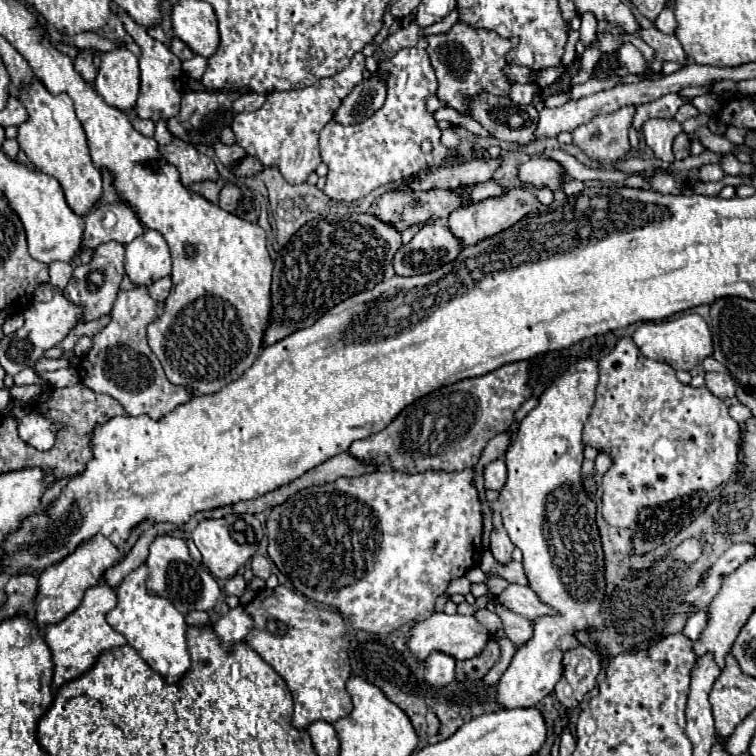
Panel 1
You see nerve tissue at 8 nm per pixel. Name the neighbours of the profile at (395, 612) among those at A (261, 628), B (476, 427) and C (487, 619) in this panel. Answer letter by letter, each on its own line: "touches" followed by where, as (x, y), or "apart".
A: touches (305, 596)
B: touches (425, 470)
C: apart

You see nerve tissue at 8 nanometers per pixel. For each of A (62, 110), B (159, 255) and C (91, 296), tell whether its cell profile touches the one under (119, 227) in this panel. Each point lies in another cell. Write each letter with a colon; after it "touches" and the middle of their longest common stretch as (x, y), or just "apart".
A: touches (91, 211)
B: touches (135, 237)
C: touches (109, 241)

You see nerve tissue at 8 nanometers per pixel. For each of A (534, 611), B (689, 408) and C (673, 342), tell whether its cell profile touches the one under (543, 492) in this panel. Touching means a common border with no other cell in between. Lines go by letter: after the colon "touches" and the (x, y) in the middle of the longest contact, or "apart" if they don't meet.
A: touches (542, 602)
B: touches (593, 403)
C: apart

